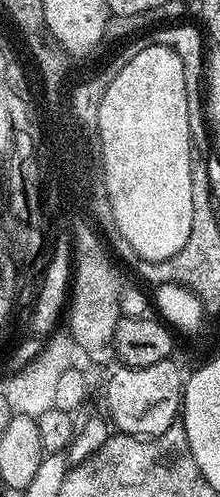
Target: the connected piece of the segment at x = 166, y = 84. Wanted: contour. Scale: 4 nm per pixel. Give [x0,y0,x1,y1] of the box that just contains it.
[104,44,192,262]

